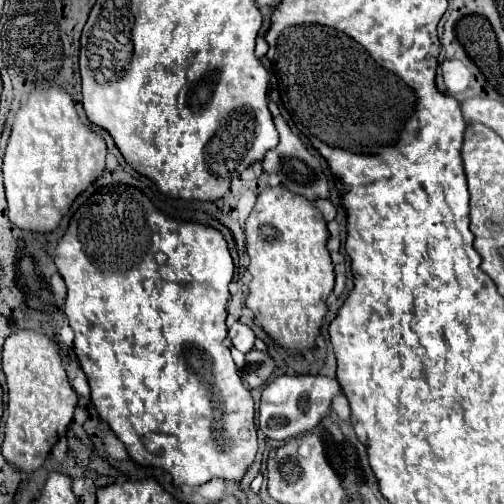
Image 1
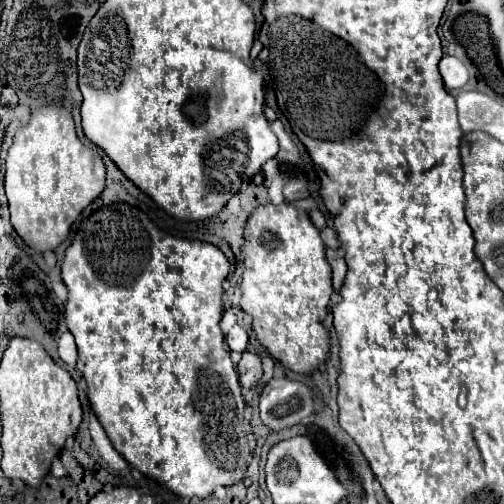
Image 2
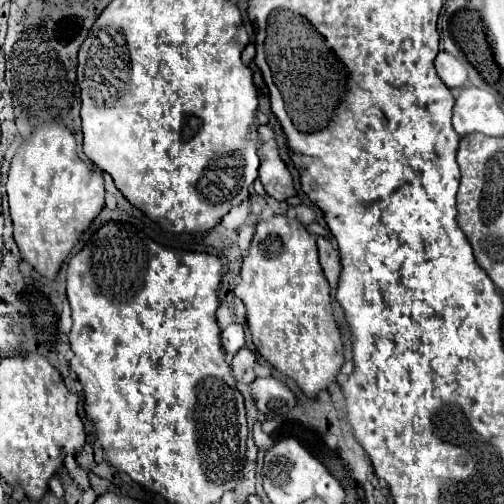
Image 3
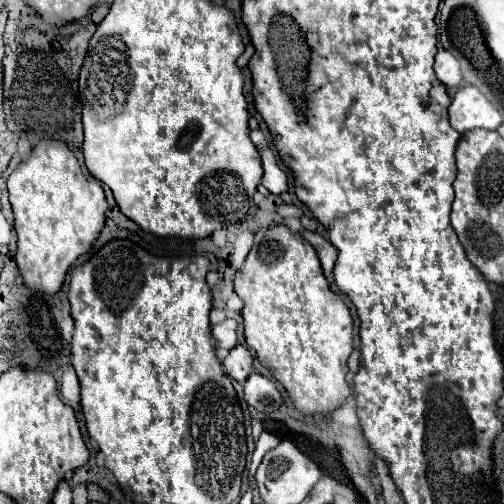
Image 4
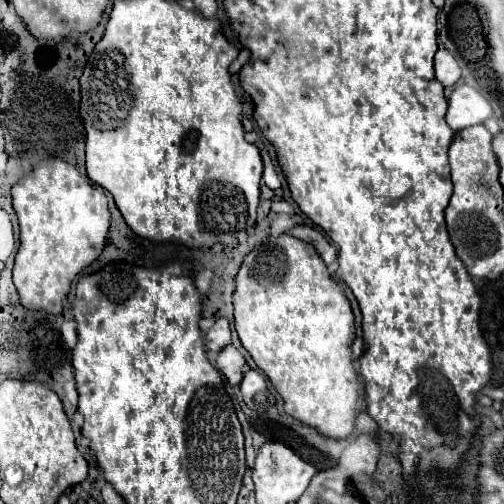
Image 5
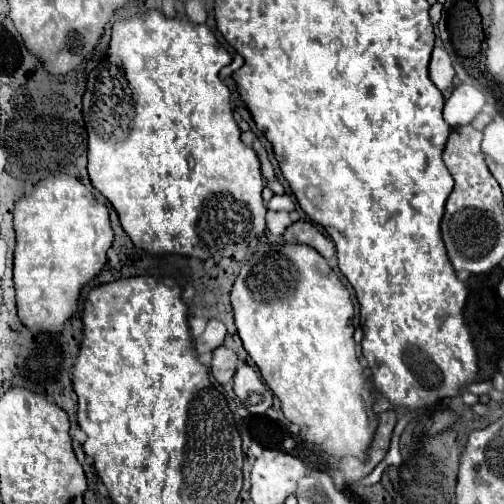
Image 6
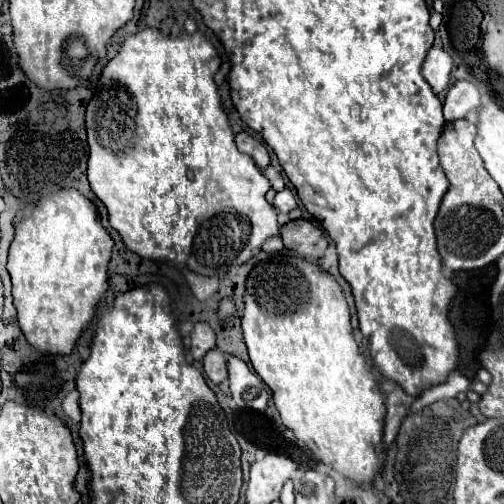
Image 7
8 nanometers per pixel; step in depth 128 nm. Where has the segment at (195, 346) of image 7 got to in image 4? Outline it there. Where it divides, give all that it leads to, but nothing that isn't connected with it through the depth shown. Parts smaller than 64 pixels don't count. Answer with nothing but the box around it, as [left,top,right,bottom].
[212,318,238,350]

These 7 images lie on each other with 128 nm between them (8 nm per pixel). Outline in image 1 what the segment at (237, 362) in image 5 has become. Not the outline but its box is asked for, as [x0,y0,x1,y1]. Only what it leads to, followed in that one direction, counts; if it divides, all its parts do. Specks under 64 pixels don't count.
[240,348,276,388]

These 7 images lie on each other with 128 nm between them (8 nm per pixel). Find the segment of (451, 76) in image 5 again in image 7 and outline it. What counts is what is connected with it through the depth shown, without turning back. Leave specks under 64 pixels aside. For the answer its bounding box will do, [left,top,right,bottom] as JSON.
[422,48,452,94]

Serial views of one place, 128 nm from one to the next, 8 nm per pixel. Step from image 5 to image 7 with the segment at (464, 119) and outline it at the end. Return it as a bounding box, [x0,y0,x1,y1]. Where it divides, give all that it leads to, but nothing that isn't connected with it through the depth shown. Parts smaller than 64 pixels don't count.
[444,80,480,122]

